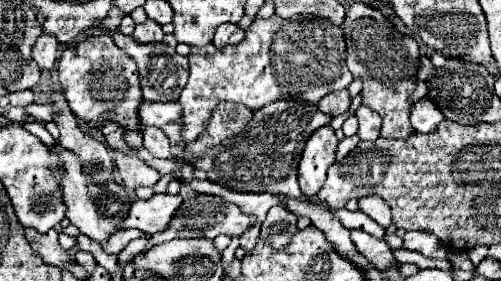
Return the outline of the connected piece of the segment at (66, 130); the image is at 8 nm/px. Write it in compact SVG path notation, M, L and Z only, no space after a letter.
M61 92L51 94L49 100L51 100L53 112L55 112L53 122L57 124L57 128L61 132L59 146L63 146L65 150L79 156L83 162L83 170L97 184L105 184L107 180L115 180L115 168L111 164L111 156L109 156L107 146L81 132L79 120L71 112L71 108L67 106L67 100Z

